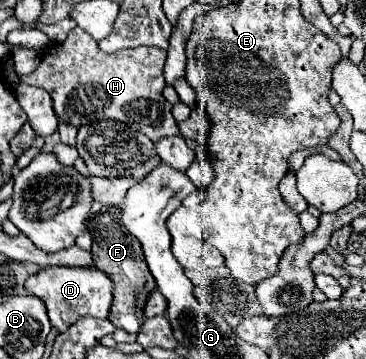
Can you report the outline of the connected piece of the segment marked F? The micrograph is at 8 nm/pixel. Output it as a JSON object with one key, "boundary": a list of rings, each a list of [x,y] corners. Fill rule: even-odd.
{"boundary":[[[103,208],[95,218],[87,220],[87,230],[93,238],[91,254],[93,254],[95,266],[107,272],[111,280],[115,282],[115,292],[113,292],[115,298],[113,298],[113,306],[109,312],[109,320],[117,328],[137,334],[141,328],[140,322],[145,320],[143,316],[145,300],[155,290],[155,278],[151,276],[147,268],[141,244],[129,232],[125,232],[121,216],[123,216],[121,208]]]}

